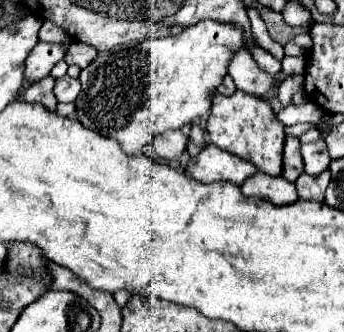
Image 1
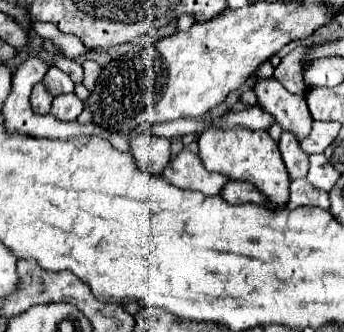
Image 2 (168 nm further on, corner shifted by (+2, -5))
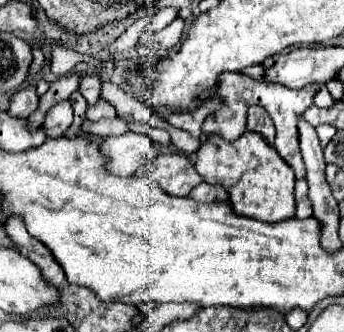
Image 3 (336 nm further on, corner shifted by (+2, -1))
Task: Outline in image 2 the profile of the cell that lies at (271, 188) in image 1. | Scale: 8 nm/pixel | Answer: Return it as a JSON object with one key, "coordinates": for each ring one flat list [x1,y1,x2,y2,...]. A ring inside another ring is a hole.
{"coordinates":[[229,181,227,185,223,185,219,195,231,205,237,205,237,203,261,203,263,205,263,201,265,201,263,195,255,187,243,183,243,181]]}

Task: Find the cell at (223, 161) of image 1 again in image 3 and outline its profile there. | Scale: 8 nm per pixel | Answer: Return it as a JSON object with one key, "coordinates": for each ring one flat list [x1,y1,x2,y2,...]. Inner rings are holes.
{"coordinates":[[183,153,159,155,151,165,143,165,143,169,139,169,135,175,157,181,163,191,177,197,187,197,193,187,205,181,195,171,193,161]]}

